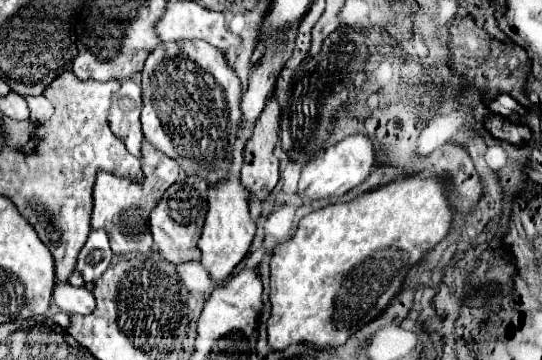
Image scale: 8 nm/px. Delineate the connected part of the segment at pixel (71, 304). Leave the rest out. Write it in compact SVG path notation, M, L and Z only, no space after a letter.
M56 281L52 297L54 297L54 303L64 313L88 315L96 307L96 299L94 299L94 295L88 289L84 289L84 287L72 287L70 283L64 283L64 281Z

